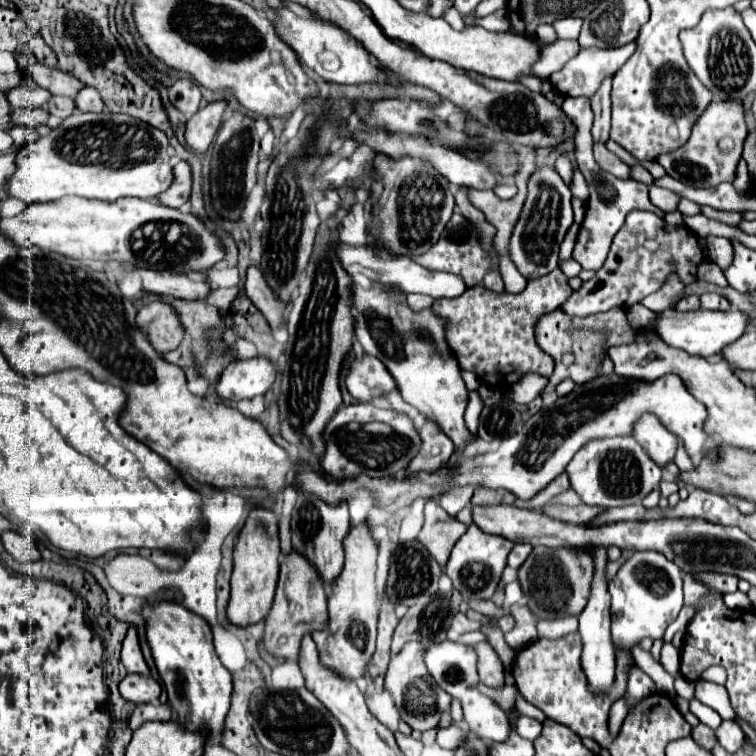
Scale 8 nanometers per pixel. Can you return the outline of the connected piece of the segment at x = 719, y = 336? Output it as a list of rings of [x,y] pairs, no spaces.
[[[667,308],[657,314],[655,318],[655,334],[661,336],[661,340],[673,348],[685,350],[687,354],[697,354],[697,356],[713,356],[719,354],[723,346],[735,342],[745,328],[749,326],[749,316],[743,312],[731,308],[727,312],[715,312],[715,310],[691,310],[691,312],[679,312],[675,308]]]

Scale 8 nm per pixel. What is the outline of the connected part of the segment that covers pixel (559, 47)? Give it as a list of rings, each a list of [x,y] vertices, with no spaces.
[[[557,40],[549,46],[545,46],[541,50],[541,58],[533,64],[533,72],[539,78],[547,78],[553,72],[557,72],[559,68],[563,68],[563,64],[567,60],[571,60],[571,56],[575,56],[575,52],[579,52],[579,42],[577,40]]]

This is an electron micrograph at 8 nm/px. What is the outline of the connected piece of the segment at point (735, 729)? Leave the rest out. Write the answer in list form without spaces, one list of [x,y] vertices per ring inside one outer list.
[[[723,720],[721,726],[715,730],[715,736],[727,752],[737,752],[745,742],[745,734],[737,720]]]

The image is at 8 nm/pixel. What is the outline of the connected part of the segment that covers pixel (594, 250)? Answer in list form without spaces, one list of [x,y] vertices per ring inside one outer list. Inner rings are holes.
[[[565,98],[561,110],[575,120],[575,140],[573,140],[573,154],[577,160],[579,170],[585,174],[587,186],[589,186],[589,200],[587,200],[587,212],[583,224],[580,227],[575,248],[573,248],[573,258],[581,264],[585,270],[599,270],[607,258],[609,246],[613,236],[619,232],[619,228],[625,222],[625,216],[631,210],[651,210],[657,216],[663,216],[659,208],[655,208],[647,196],[647,186],[633,180],[633,178],[617,178],[605,170],[599,168],[599,164],[593,158],[593,136],[591,136],[591,124],[593,124],[593,110],[589,106],[587,98]]]

